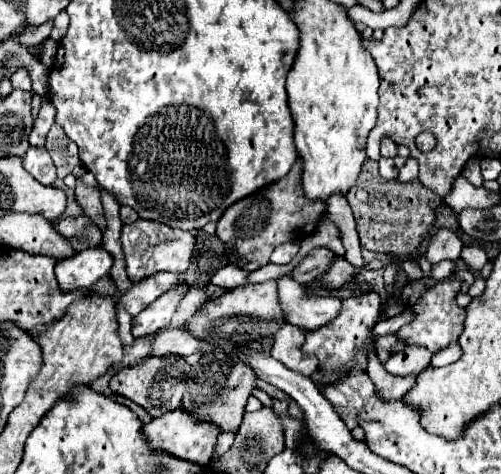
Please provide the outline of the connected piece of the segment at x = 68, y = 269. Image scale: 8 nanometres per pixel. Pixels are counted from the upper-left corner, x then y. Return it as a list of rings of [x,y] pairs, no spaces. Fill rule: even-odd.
[[[103,247],[75,253],[71,259],[63,259],[55,267],[59,287],[63,291],[85,289],[109,275],[113,267],[113,255]]]

